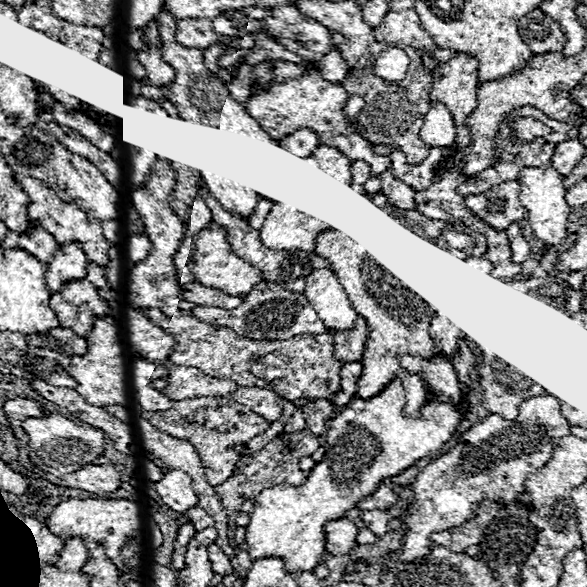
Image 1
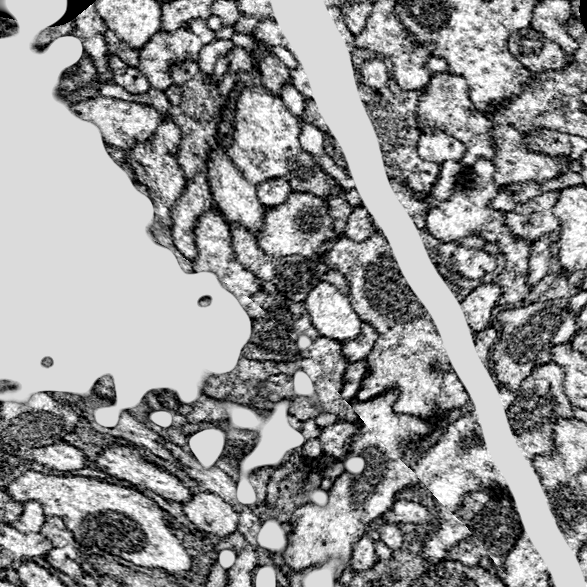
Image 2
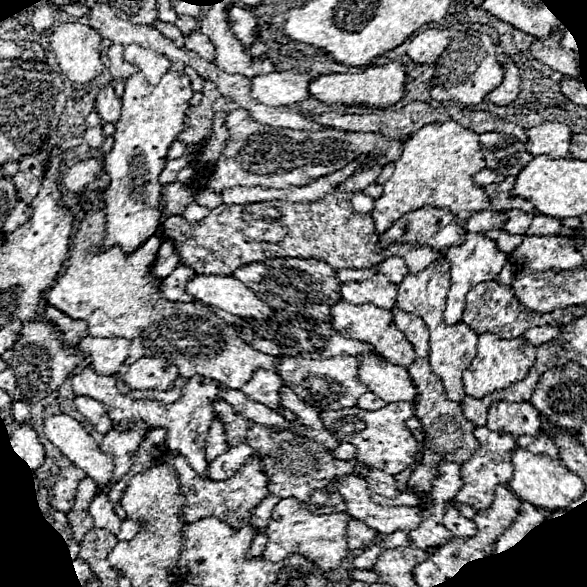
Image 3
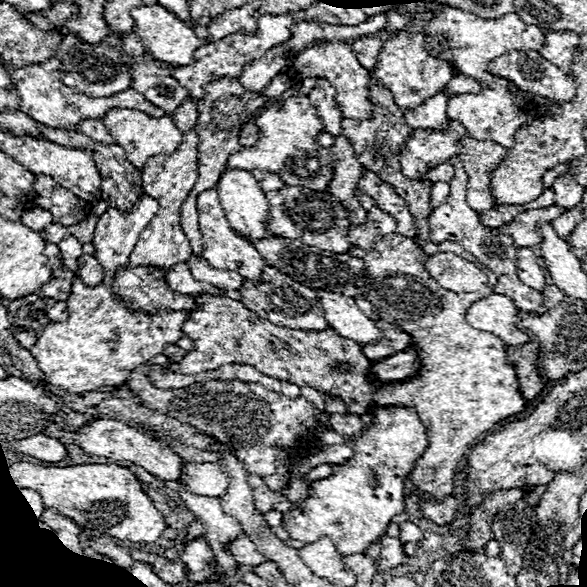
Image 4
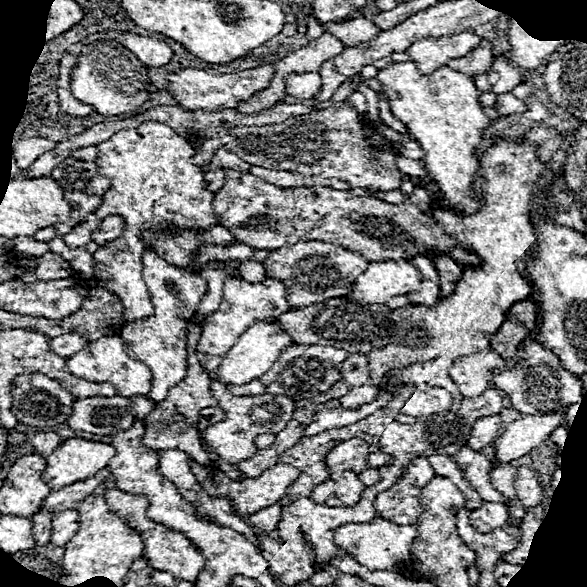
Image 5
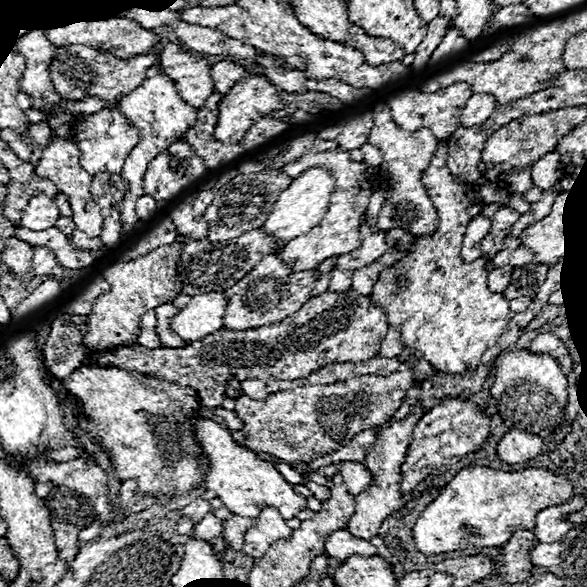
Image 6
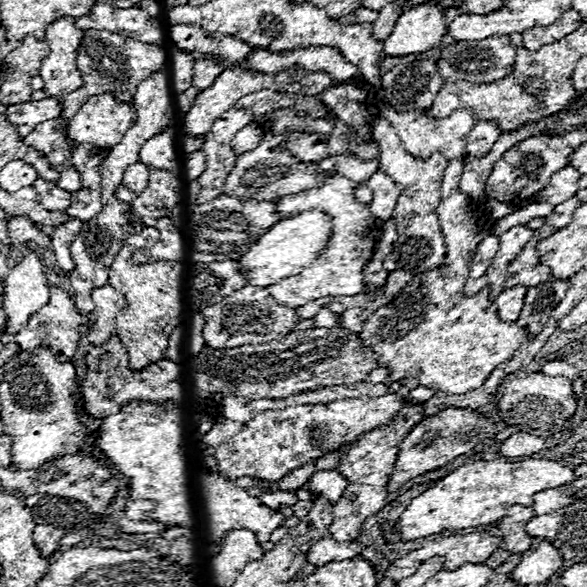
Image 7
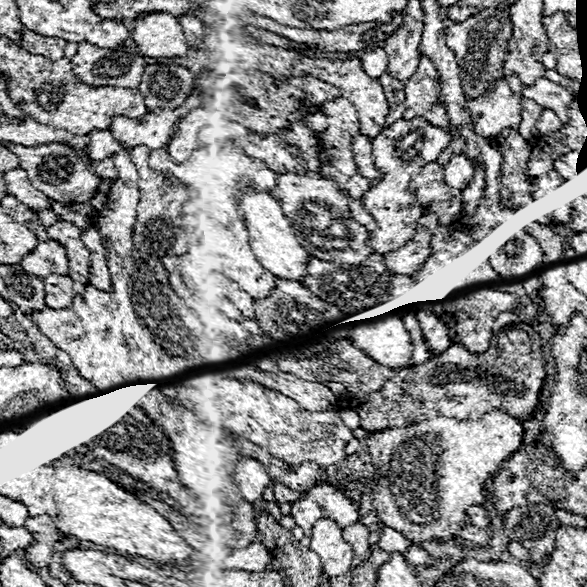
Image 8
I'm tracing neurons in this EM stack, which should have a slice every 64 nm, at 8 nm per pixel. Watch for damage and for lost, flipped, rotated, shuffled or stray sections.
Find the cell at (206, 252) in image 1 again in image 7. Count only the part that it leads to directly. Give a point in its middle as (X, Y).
(335, 276)

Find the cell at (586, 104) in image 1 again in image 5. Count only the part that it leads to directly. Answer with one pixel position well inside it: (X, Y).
(490, 548)

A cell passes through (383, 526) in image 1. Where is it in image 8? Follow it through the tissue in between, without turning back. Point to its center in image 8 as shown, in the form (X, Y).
(392, 542)

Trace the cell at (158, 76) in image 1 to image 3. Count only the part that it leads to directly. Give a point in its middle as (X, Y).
(479, 474)

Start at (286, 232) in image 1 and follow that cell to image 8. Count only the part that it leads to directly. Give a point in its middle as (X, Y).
(314, 204)

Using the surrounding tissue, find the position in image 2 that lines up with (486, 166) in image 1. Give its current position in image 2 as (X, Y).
(510, 179)

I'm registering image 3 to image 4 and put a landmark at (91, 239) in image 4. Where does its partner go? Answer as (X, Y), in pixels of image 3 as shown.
(499, 243)

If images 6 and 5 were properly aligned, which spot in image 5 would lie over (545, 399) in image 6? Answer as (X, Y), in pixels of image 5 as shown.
(97, 67)

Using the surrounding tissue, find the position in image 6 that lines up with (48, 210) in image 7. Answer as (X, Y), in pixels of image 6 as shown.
(71, 251)

